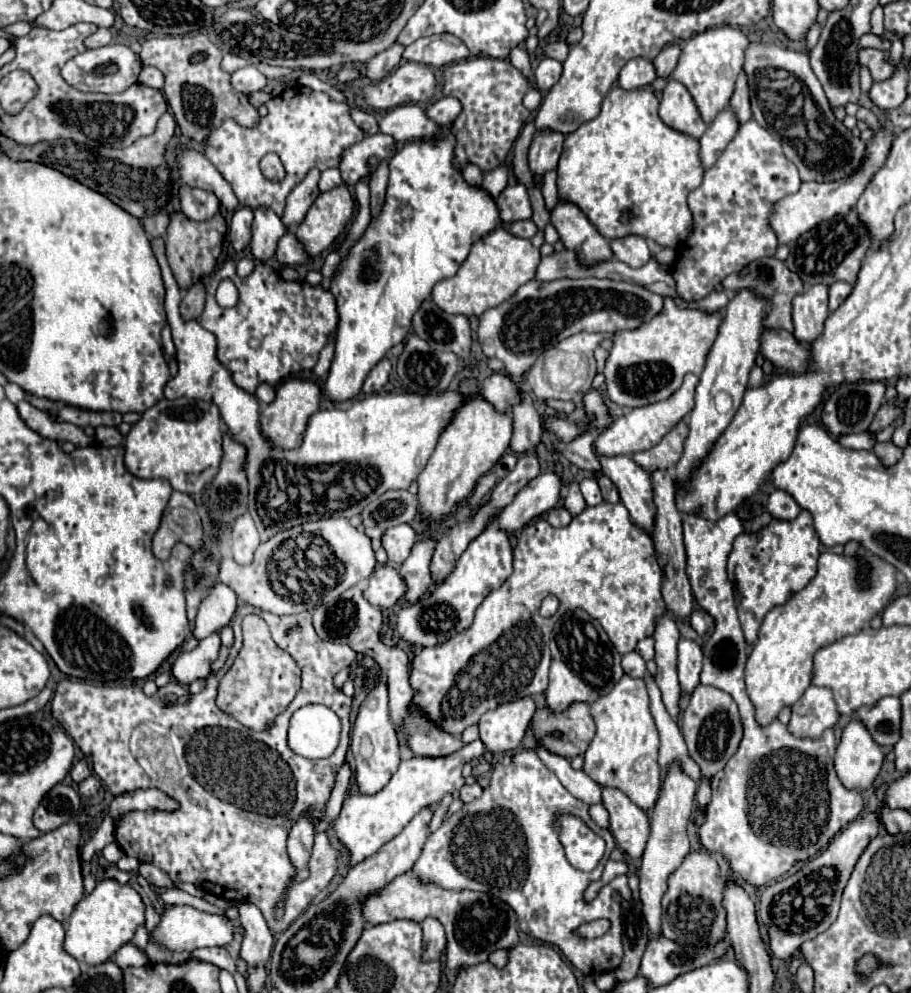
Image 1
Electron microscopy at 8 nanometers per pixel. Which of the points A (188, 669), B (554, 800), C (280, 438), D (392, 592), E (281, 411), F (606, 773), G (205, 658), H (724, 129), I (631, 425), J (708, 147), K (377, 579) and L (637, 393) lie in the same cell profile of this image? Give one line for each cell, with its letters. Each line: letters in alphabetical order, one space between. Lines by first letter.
A G
B
C E
D K
F
H J
I
L

